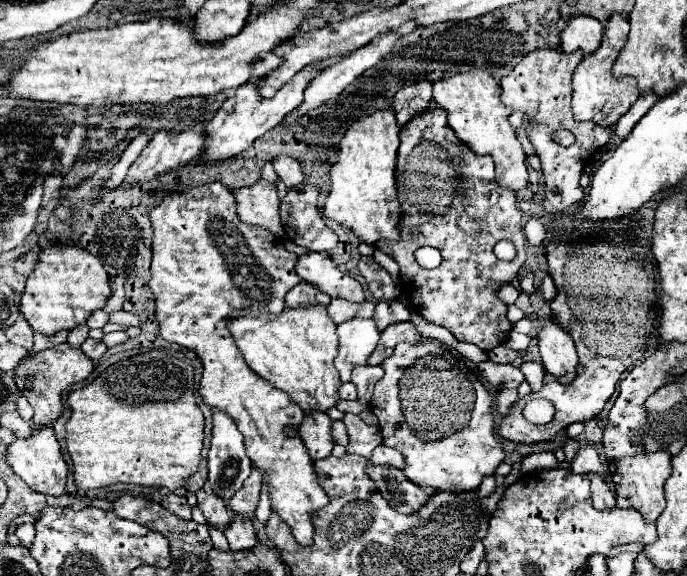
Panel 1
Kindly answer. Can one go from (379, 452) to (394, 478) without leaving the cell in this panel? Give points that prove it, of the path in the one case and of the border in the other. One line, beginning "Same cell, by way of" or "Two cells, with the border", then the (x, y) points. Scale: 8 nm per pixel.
Two cells, with the border (370, 461), (374, 462), (376, 465), (379, 466), (391, 465), (403, 470)

